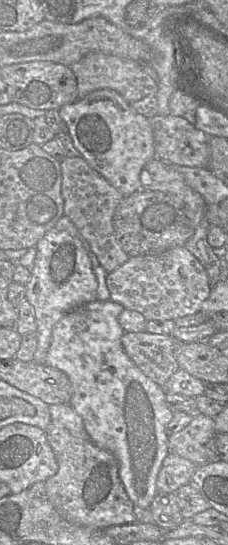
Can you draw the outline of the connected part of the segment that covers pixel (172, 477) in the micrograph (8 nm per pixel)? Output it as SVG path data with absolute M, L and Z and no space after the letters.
M169 453L163 460L157 477L157 493L176 492L180 487L190 483L197 468L192 461Z

